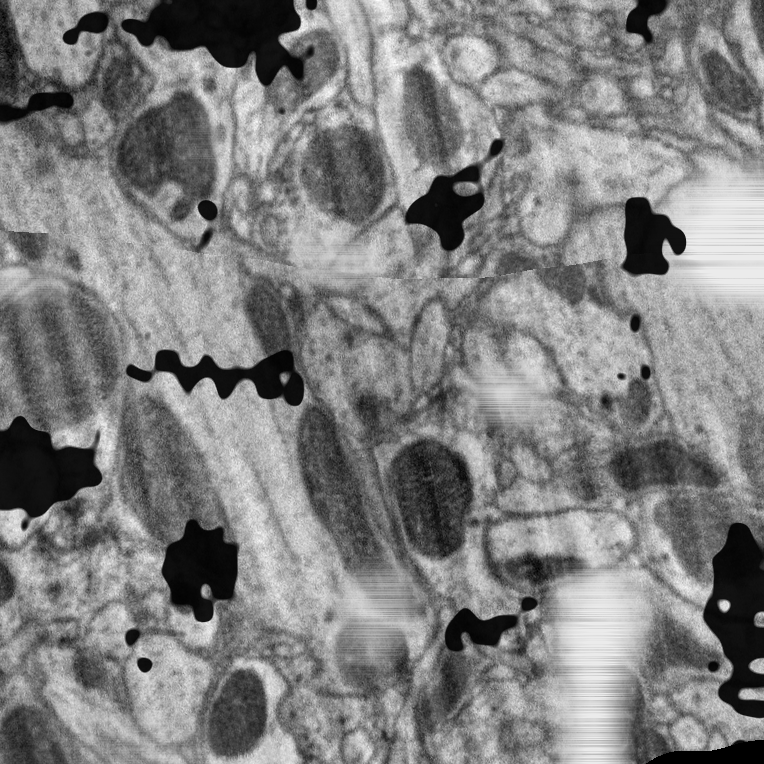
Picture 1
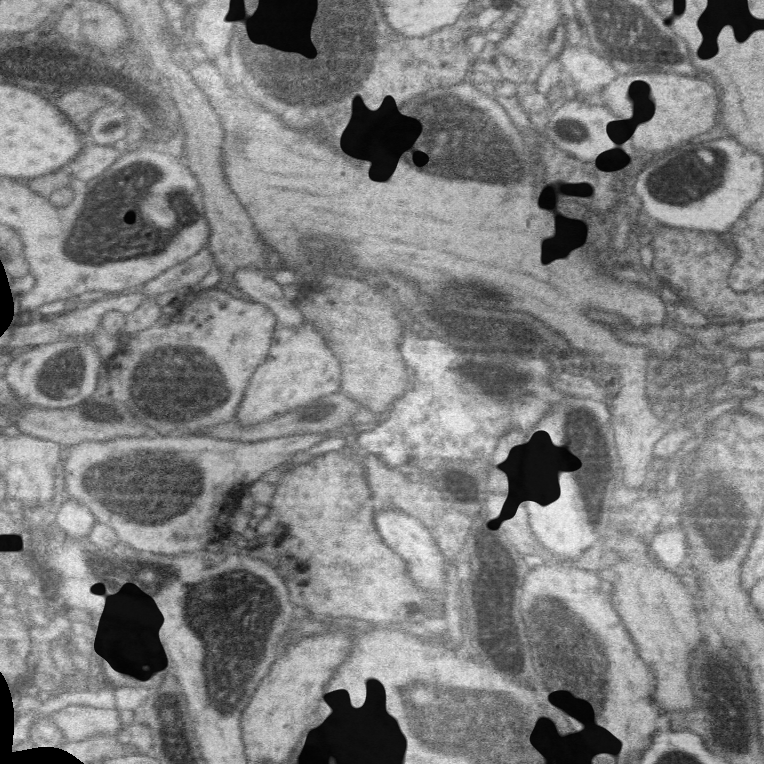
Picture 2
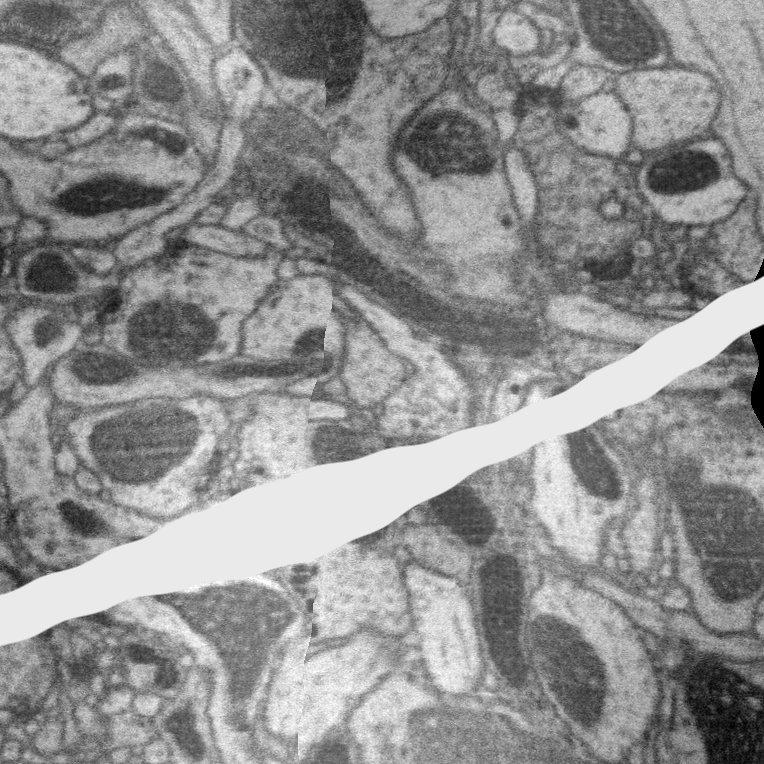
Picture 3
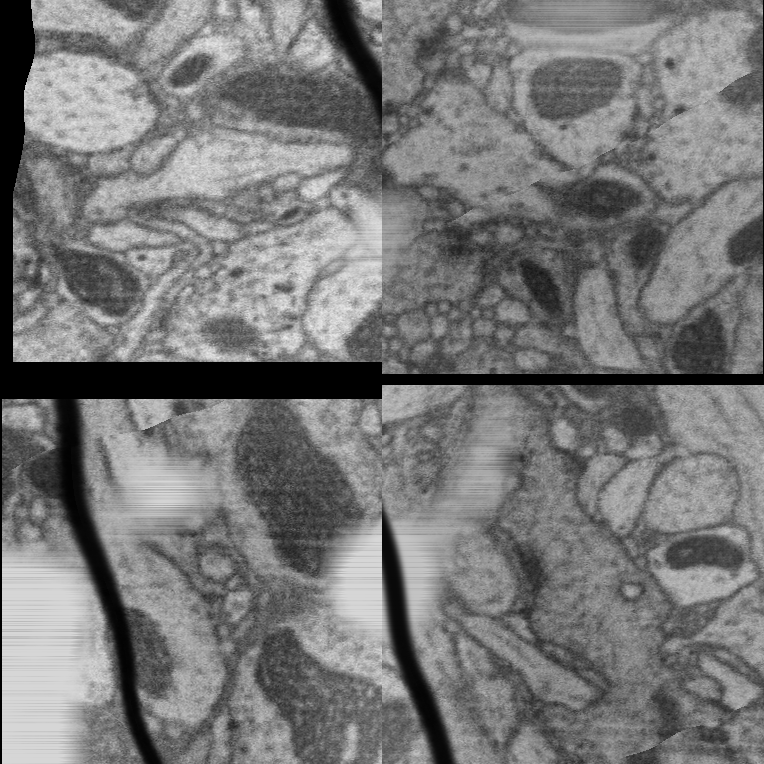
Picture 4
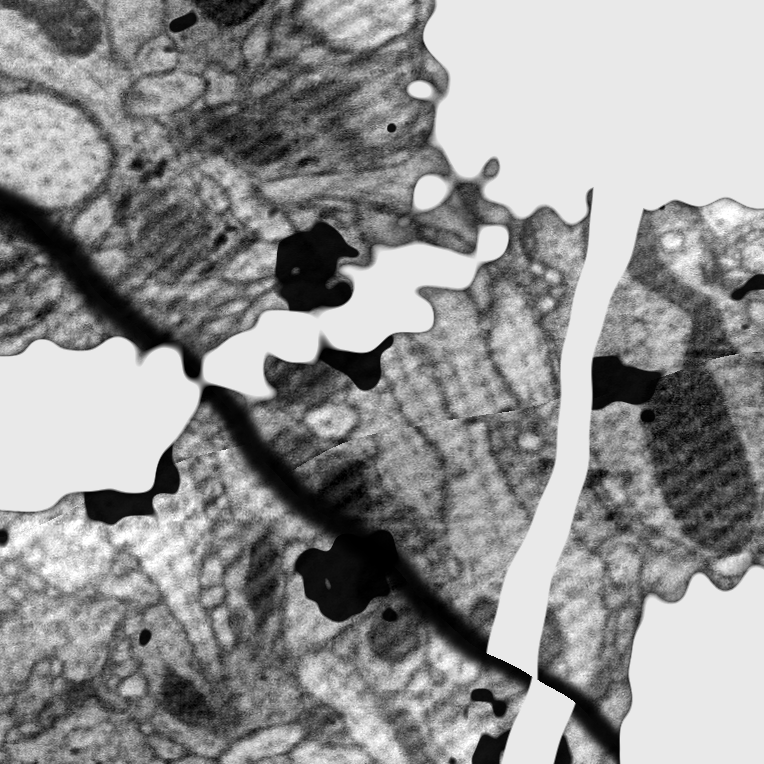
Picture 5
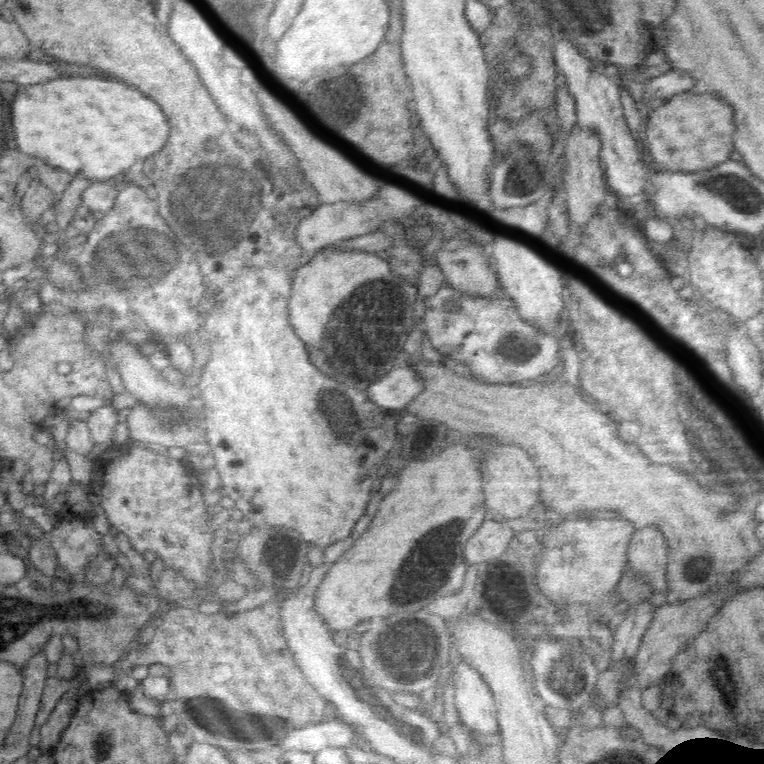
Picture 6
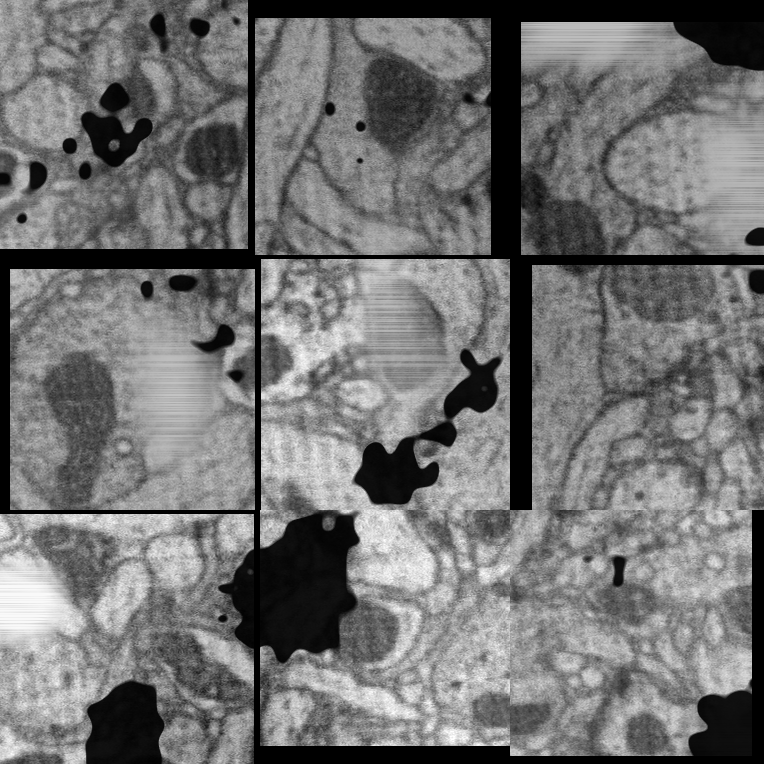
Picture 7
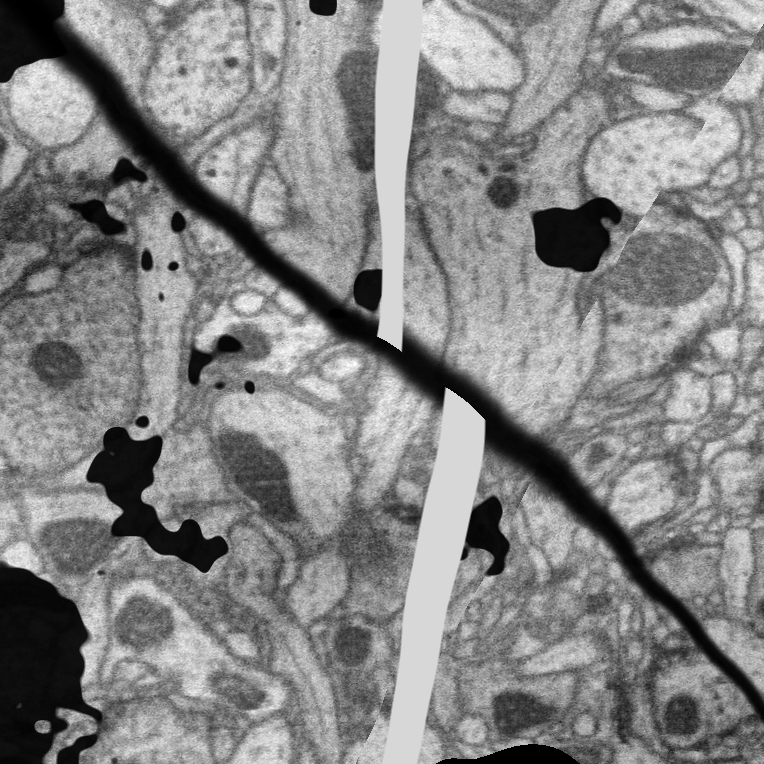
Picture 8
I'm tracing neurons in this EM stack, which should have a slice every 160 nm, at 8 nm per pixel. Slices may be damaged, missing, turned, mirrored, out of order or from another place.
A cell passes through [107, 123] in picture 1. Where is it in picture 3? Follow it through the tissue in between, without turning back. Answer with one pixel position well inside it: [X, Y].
[102, 122]

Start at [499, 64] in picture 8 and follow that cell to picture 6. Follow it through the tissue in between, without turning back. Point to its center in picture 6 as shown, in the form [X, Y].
[342, 19]

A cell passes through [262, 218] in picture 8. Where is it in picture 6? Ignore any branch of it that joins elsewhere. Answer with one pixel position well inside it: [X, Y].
[328, 224]

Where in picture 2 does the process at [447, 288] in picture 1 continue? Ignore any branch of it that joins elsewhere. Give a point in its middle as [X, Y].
[299, 367]

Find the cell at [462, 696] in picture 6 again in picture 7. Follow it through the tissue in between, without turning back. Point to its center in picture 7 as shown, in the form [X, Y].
[286, 715]

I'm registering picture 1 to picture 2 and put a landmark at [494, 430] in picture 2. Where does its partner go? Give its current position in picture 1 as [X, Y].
[466, 488]

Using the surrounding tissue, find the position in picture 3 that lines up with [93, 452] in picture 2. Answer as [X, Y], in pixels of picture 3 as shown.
[82, 412]

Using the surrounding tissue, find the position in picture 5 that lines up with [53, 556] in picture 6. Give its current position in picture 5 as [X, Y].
[36, 549]

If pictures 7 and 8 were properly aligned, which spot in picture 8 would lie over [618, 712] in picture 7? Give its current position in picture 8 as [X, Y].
[662, 697]

